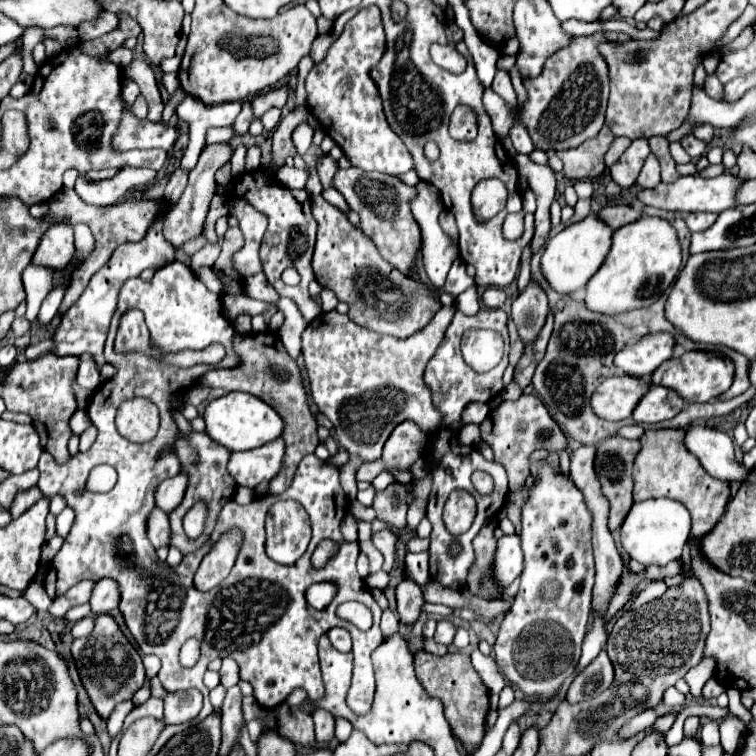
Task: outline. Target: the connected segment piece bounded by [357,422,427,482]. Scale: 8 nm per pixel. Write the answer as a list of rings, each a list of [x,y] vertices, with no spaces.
[[[401,422],[401,426],[397,426],[397,430],[393,430],[389,440],[385,442],[383,458],[375,464],[363,464],[357,472],[357,478],[371,482],[381,470],[387,468],[409,470],[413,462],[423,454],[425,446],[427,434],[415,422]]]

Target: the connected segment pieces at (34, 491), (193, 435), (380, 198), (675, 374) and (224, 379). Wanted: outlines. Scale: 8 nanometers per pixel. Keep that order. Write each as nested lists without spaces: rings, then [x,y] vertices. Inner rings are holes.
[[[35,486],[35,488],[31,488],[31,490],[27,490],[27,492],[19,492],[17,494],[17,498],[15,498],[15,502],[11,504],[11,508],[9,508],[9,514],[13,516],[13,518],[19,518],[27,508],[31,508],[37,500],[41,500],[43,498],[43,492]]]
[[[179,432],[177,434],[177,442],[173,442],[173,446],[165,448],[165,450],[173,450],[181,462],[181,470],[187,474],[189,478],[189,484],[187,484],[187,490],[185,490],[185,496],[183,496],[183,502],[169,514],[169,524],[171,524],[171,546],[179,548],[183,554],[189,554],[193,550],[197,550],[205,538],[211,534],[213,526],[215,526],[215,520],[223,508],[223,504],[227,504],[235,492],[235,480],[229,476],[227,472],[227,462],[229,462],[229,456],[231,452],[225,450],[223,446],[219,446],[217,442],[213,442],[205,432],[189,432],[189,434],[183,434]],[[195,502],[205,502],[207,504],[207,520],[205,520],[205,530],[203,530],[203,536],[197,538],[197,540],[191,540],[185,530],[183,530],[183,516],[191,510],[191,506]]]
[[[355,166],[347,170],[339,170],[333,176],[333,188],[339,190],[345,196],[351,210],[359,214],[361,230],[365,236],[373,240],[379,254],[389,264],[393,264],[399,272],[409,274],[415,262],[415,256],[421,248],[419,224],[415,222],[411,208],[409,208],[409,200],[415,196],[415,188],[401,184],[395,176],[387,176],[379,172],[363,172]]]
[[[685,352],[681,358],[663,362],[653,374],[651,384],[675,390],[687,402],[711,402],[719,398],[733,382],[733,362],[715,352]]]
[[[251,334],[251,336],[239,336],[235,340],[235,350],[241,354],[241,366],[231,370],[209,370],[199,378],[199,384],[209,388],[223,388],[225,392],[249,392],[263,402],[267,402],[283,420],[283,432],[281,438],[285,440],[285,462],[278,475],[273,478],[268,486],[268,495],[277,496],[291,486],[293,474],[301,462],[303,456],[313,454],[319,446],[317,438],[317,422],[315,416],[309,410],[307,404],[307,392],[303,388],[301,370],[295,360],[285,352],[279,338],[273,340],[273,344],[265,344],[265,334]]]

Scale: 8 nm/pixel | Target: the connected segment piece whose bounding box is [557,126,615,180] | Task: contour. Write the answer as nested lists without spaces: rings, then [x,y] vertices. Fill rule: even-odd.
[[[603,126],[601,132],[591,138],[589,142],[583,142],[579,148],[557,152],[557,156],[563,162],[563,176],[569,180],[593,180],[599,178],[605,170],[603,156],[613,144],[615,134],[609,130],[609,126]]]

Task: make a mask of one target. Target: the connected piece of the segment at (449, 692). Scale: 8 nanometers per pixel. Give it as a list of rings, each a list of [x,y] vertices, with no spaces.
[[[425,650],[415,652],[415,672],[427,694],[439,698],[445,708],[445,718],[451,724],[453,734],[461,740],[467,752],[475,752],[485,736],[485,718],[489,712],[489,690],[481,682],[479,674],[471,666],[469,654],[455,652],[445,656],[433,656]]]

